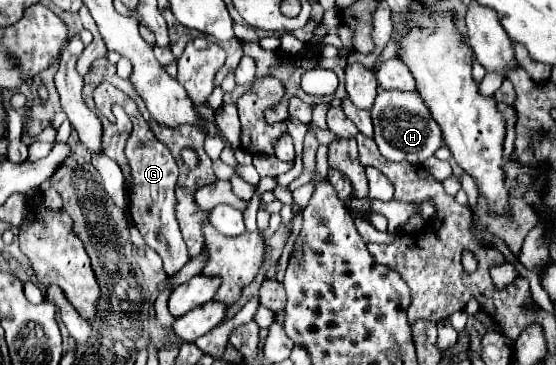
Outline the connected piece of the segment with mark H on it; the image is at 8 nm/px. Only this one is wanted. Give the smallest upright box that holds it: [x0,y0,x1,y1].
[371,89,443,165]

